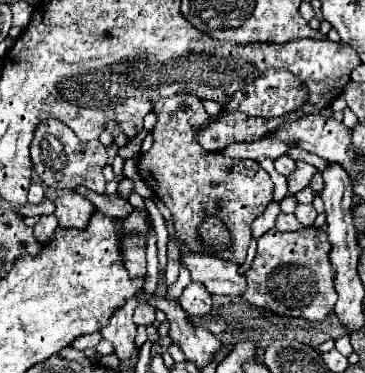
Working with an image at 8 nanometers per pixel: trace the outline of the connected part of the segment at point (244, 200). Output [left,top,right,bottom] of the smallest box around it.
[139,94,274,287]

